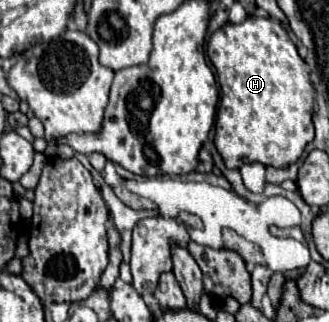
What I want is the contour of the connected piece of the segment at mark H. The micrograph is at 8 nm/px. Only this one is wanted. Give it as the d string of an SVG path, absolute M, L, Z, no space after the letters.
M249 16L241 24L227 22L207 42L207 56L211 64L215 64L219 88L221 88L221 104L217 110L215 122L215 146L225 160L227 168L241 168L247 162L259 162L265 166L289 166L297 162L305 150L305 146L313 140L313 86L309 80L307 64L299 58L293 40L287 30L271 18Z

